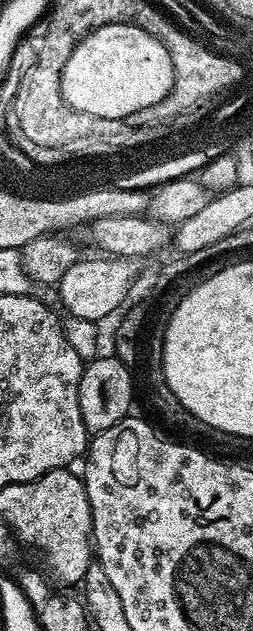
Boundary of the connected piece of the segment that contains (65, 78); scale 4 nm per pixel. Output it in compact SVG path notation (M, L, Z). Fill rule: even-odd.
M106 24L81 38L74 52L70 52L70 60L66 60L64 71L60 73L60 94L64 102L79 113L124 118L161 102L171 92L175 79L172 52L154 36L130 24Z

